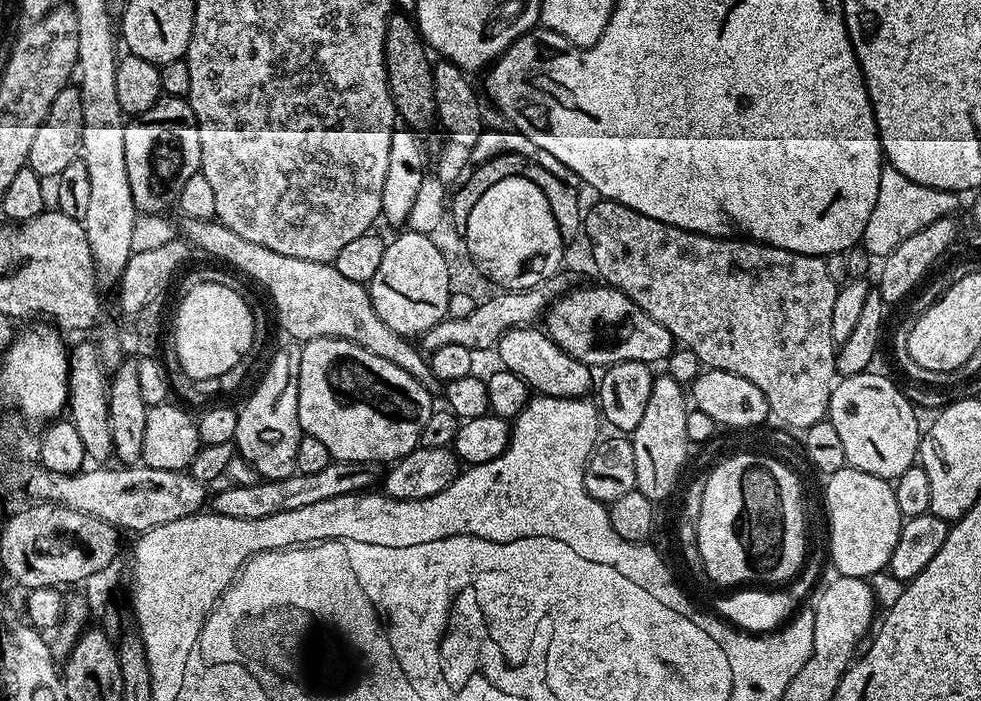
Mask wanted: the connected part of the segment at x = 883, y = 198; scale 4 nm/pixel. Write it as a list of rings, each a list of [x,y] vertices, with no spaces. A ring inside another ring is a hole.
[[[885,167],[880,174],[880,189],[870,218],[864,224],[862,244],[873,257],[883,258],[897,248],[906,238],[920,232],[935,220],[947,217],[952,208],[953,193],[928,188],[906,178],[897,168]]]

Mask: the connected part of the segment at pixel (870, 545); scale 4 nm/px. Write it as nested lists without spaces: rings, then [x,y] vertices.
[[[845,466],[827,477],[828,489],[824,500],[828,503],[828,520],[832,523],[832,564],[841,576],[872,578],[875,572],[885,571],[894,546],[900,537],[902,517],[898,510],[895,487],[880,476],[859,472],[857,468]]]

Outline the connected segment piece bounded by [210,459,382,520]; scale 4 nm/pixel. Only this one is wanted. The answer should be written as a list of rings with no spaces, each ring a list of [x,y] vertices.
[[[333,459],[330,466],[325,466],[314,474],[293,472],[286,478],[277,480],[257,479],[257,484],[236,484],[233,488],[224,488],[221,492],[213,491],[210,496],[211,511],[226,518],[246,518],[247,520],[268,520],[270,514],[286,514],[290,510],[302,510],[302,506],[314,506],[314,502],[326,502],[326,498],[342,498],[369,491],[372,483],[379,481],[382,468],[379,463],[363,460]]]

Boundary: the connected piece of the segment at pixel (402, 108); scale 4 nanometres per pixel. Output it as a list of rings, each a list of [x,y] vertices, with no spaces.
[[[393,14],[388,17],[386,26],[386,42],[384,43],[384,61],[388,67],[388,85],[392,101],[396,107],[396,115],[407,127],[413,130],[428,128],[436,120],[436,102],[434,100],[434,74],[432,73],[434,64],[430,59],[429,49],[424,43],[424,38],[420,34],[420,29],[416,27],[411,19],[408,20],[399,14]]]

